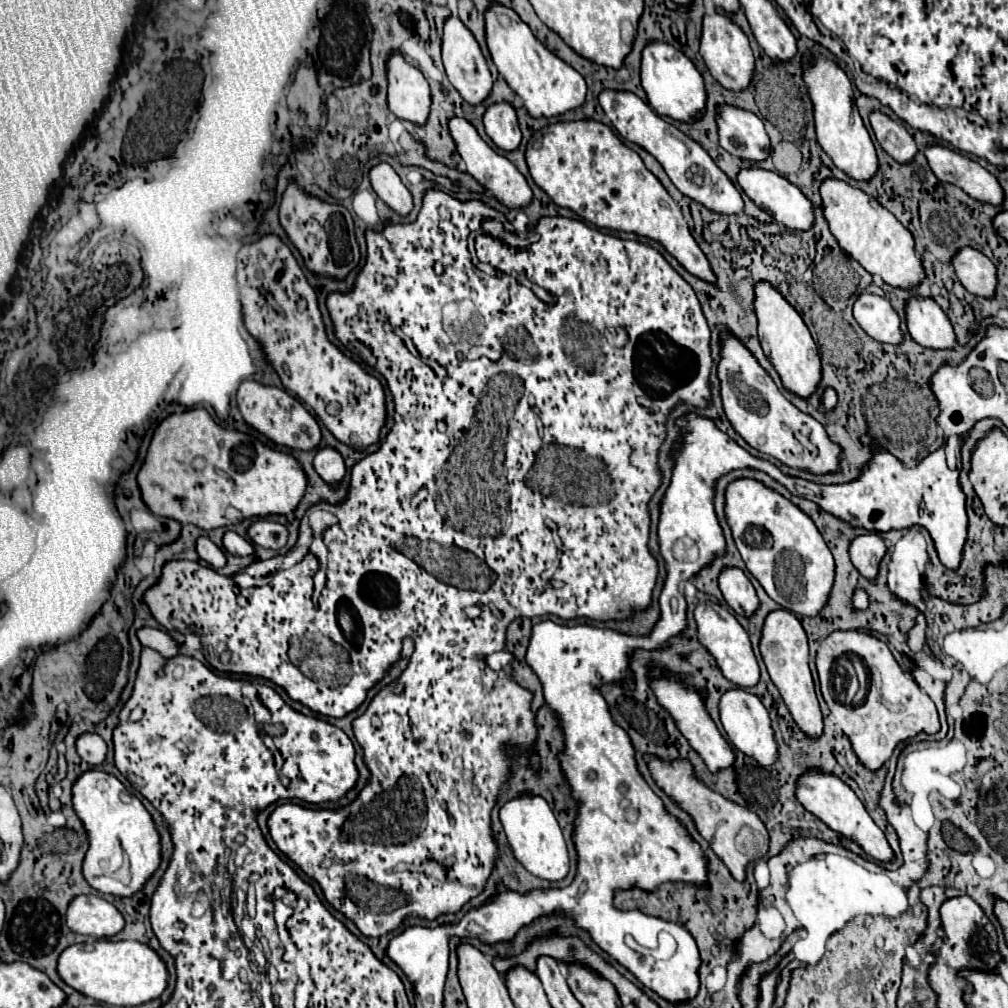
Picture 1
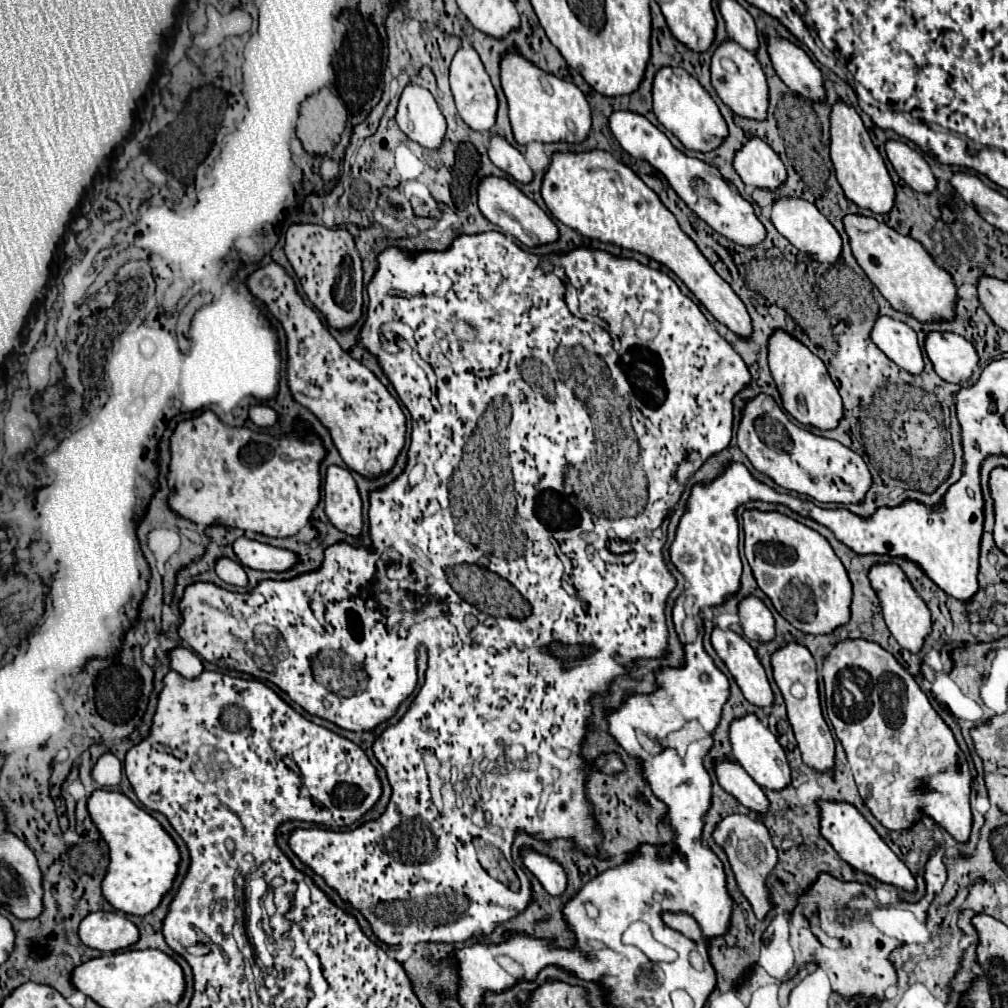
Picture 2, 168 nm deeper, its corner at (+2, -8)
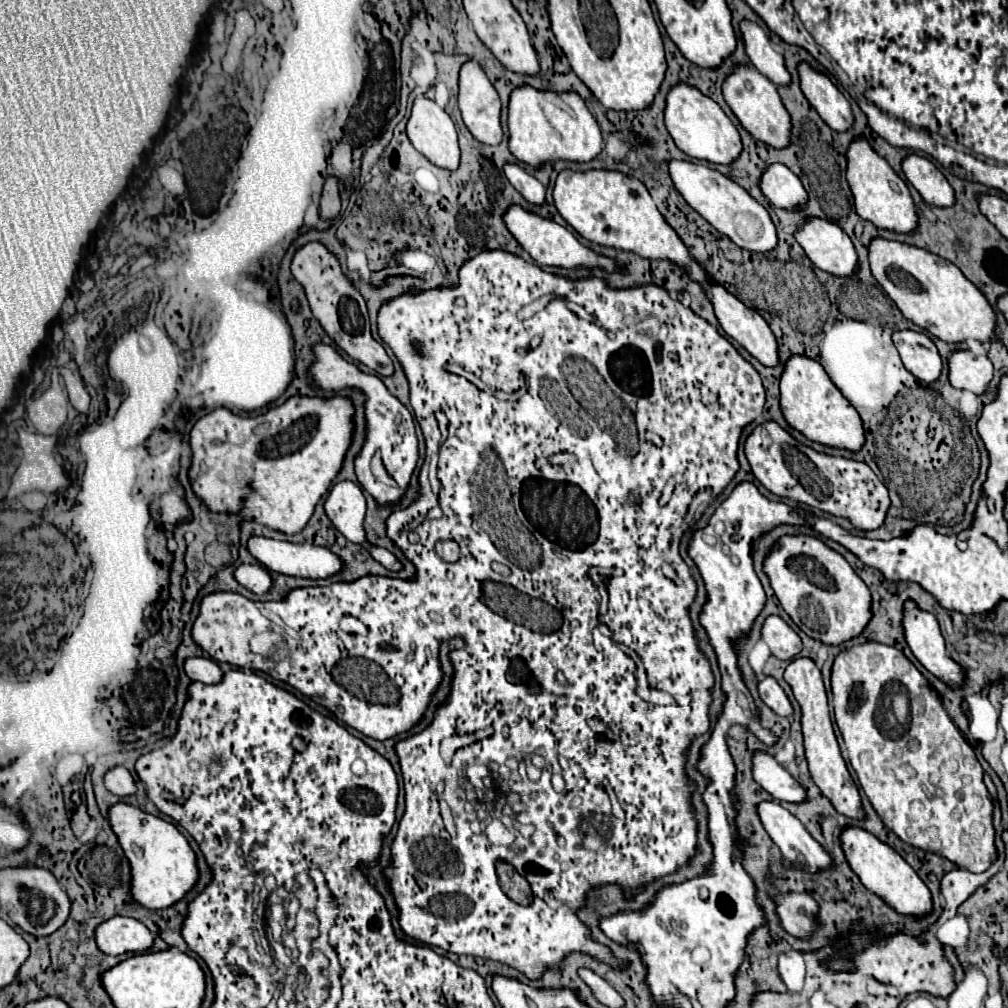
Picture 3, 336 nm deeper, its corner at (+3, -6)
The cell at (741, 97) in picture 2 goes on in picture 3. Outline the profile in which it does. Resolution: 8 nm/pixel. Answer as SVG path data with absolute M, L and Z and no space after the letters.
M736 64L732 72L724 80L724 100L740 120L740 124L756 138L774 148L782 148L790 138L790 116L776 92L776 84L772 84L766 76L760 76L756 68Z

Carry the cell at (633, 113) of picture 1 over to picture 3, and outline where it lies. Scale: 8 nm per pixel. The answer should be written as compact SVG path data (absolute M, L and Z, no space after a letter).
M668 160L668 170L682 198L718 232L728 236L736 246L752 252L768 252L776 246L776 228L768 216L768 210L758 204L748 192L744 192L744 188L740 188L734 180L710 166L682 160Z

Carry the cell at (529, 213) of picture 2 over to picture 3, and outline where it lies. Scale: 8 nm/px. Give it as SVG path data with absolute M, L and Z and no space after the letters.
M508 206L508 210L502 214L502 220L506 224L506 228L512 232L512 236L518 240L518 244L538 262L544 266L562 266L562 268L576 268L576 266L604 266L608 270L612 270L614 262L610 258L602 258L596 252L592 252L590 248L586 248L584 244L580 244L574 234L570 230L566 230L564 226L556 224L550 218L542 218L534 212L524 210L522 206Z

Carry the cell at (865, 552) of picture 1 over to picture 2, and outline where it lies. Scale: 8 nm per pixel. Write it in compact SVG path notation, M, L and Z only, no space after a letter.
M877 564L869 572L869 580L873 582L873 590L877 590L877 596L881 598L883 616L893 638L913 654L921 652L925 638L931 634L931 612L925 606L925 602L917 596L903 570L897 564Z

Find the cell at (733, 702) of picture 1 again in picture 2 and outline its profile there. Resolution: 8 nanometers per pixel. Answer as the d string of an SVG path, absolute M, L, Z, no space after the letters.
M747 714L745 718L733 720L731 724L731 746L735 760L743 766L743 770L765 790L785 790L791 784L791 770L785 752L781 752L781 744L777 738L765 728L765 724L753 716Z

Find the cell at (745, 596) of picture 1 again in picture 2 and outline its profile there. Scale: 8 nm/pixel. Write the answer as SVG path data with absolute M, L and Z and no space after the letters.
M755 596L741 600L739 618L749 640L771 642L775 638L775 618L769 608Z

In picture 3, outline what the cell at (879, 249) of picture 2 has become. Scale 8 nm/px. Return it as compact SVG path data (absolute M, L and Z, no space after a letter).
M880 236L872 238L868 244L868 262L872 276L892 298L904 318L912 320L936 338L944 342L962 342L966 338L984 342L994 338L996 316L992 306L952 262L924 248Z

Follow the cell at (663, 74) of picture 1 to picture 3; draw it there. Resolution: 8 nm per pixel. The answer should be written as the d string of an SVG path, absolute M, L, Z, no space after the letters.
M676 84L670 88L666 96L664 124L676 146L692 158L708 160L714 164L730 164L742 150L742 140L732 120L712 98L704 96L698 88L692 88L690 84Z

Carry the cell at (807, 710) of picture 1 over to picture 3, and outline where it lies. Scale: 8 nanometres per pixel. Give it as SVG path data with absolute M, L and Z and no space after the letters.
M792 658L784 670L784 680L790 684L794 698L802 710L800 724L802 724L804 750L806 750L806 760L808 760L808 770L812 774L812 780L822 790L822 794L828 796L828 800L834 804L834 808L838 812L842 812L848 818L864 818L858 788L842 760L842 754L840 754L840 748L838 748L838 742L836 742L836 736L832 730L828 702L826 702L826 690L824 690L822 674L820 674L818 666L810 658Z

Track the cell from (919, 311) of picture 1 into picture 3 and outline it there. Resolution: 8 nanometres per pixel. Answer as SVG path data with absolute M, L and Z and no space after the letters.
M954 350L948 356L948 380L958 390L982 394L992 380L992 362L986 354L972 354L970 350Z

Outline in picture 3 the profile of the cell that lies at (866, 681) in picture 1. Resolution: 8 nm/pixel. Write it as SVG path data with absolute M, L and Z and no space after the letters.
M864 642L842 650L832 664L832 706L844 738L850 764L876 814L900 840L940 854L970 872L984 872L996 856L992 802L982 782L982 766L946 714L938 692L898 650L878 642Z

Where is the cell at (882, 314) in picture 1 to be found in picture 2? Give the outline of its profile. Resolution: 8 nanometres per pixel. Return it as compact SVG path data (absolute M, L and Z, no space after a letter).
M879 316L873 326L871 340L903 370L911 374L923 372L923 348L917 340L915 330L905 322L893 320L889 316Z

